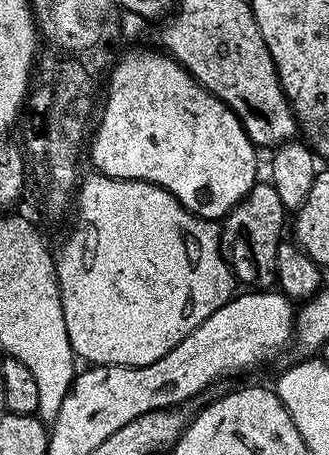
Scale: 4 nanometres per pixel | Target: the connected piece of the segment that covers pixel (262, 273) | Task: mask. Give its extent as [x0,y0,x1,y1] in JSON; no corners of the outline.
[220,181,286,292]

